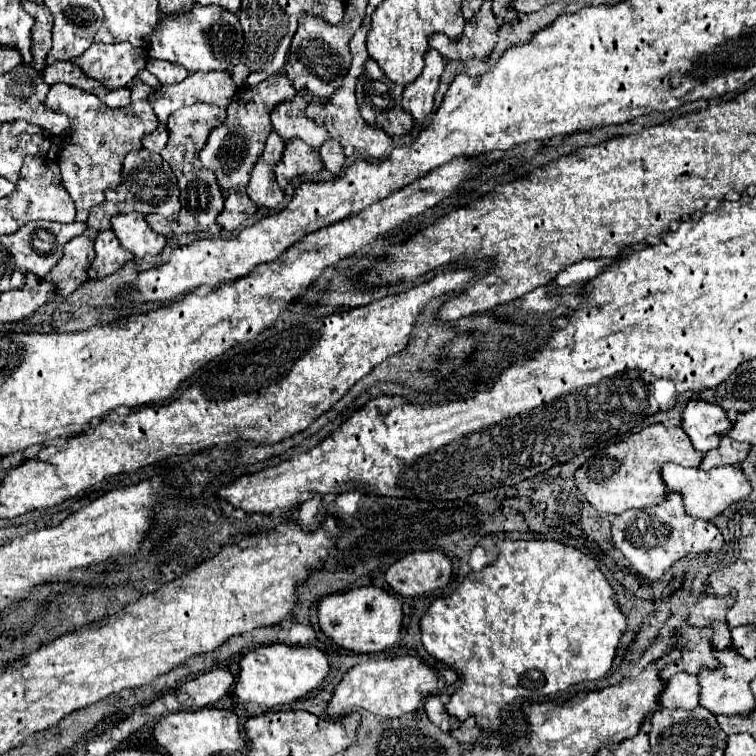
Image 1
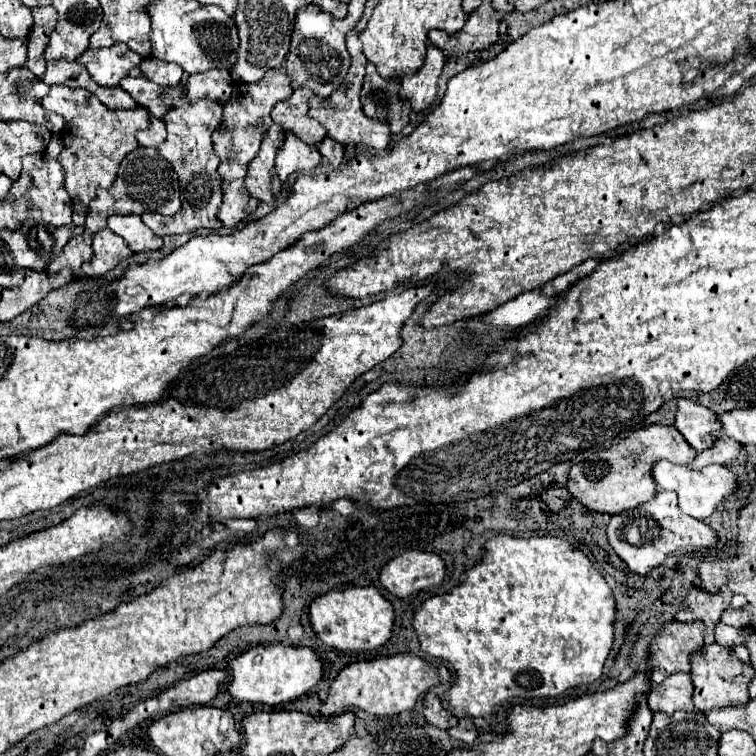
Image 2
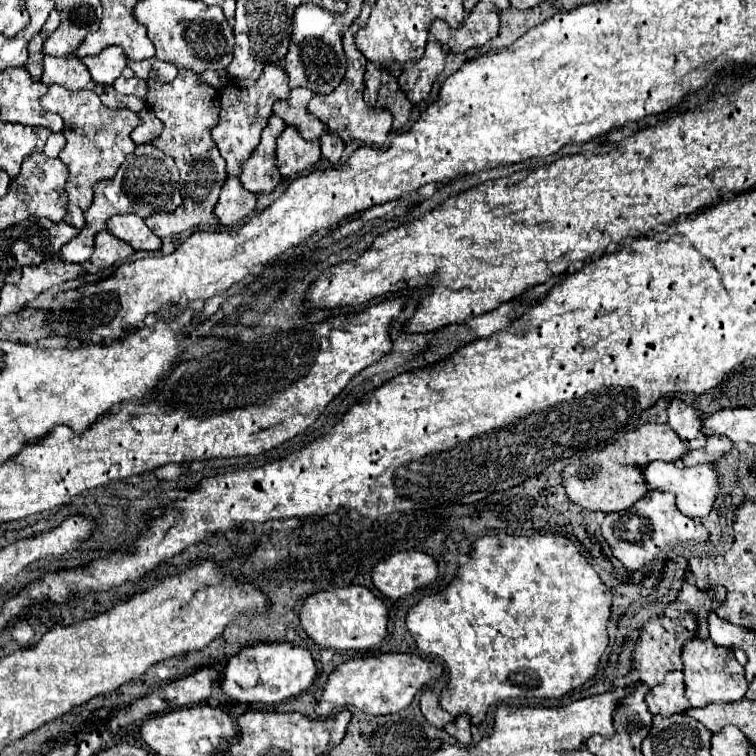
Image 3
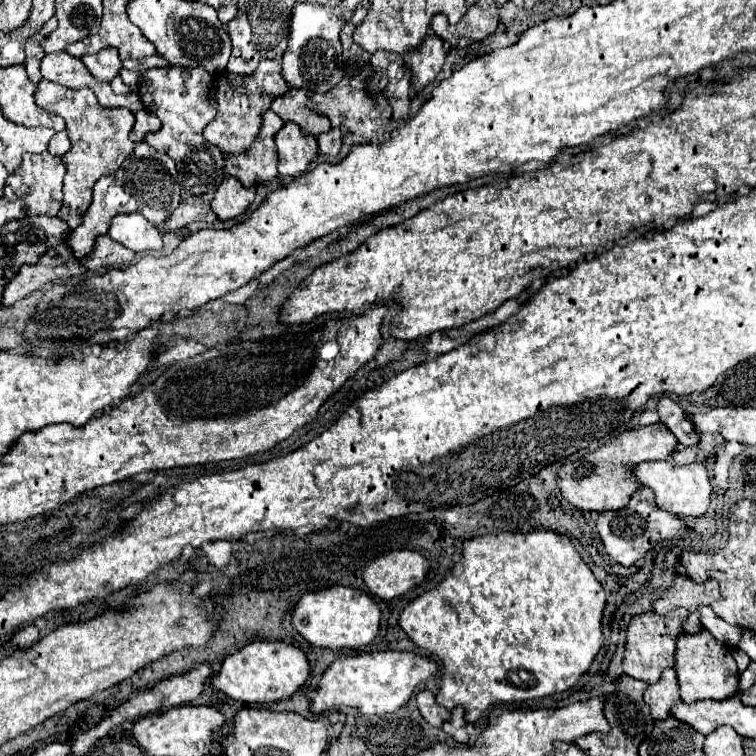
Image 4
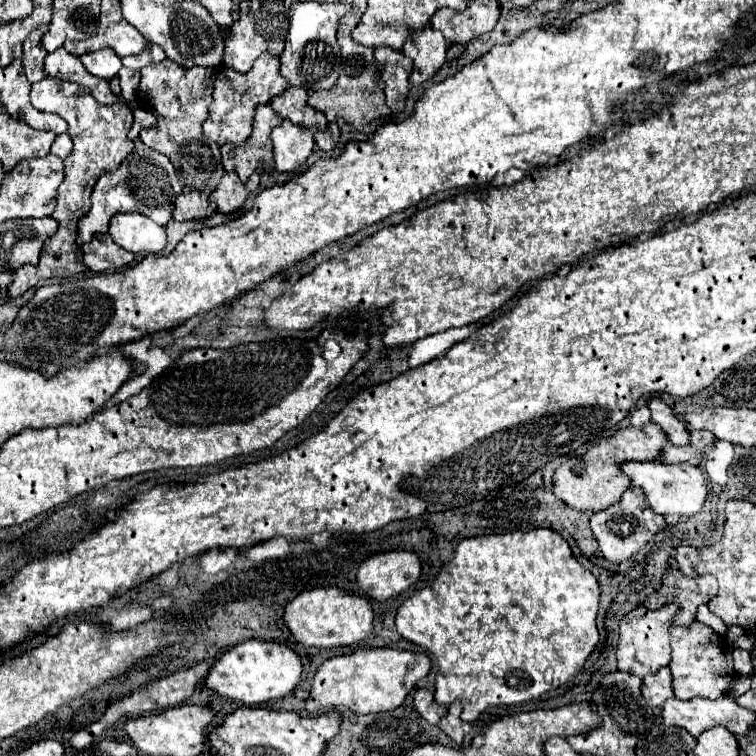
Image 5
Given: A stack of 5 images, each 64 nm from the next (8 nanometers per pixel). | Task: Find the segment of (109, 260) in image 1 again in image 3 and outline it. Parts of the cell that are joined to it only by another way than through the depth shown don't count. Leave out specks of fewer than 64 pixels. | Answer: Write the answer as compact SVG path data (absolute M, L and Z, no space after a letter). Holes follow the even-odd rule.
M102 230L96 234L96 242L94 242L94 254L92 258L86 262L86 272L96 274L100 270L106 270L110 266L114 266L118 260L126 260L134 254L132 248L128 248L128 244L124 244L122 240L118 240L116 236L112 236L108 230Z

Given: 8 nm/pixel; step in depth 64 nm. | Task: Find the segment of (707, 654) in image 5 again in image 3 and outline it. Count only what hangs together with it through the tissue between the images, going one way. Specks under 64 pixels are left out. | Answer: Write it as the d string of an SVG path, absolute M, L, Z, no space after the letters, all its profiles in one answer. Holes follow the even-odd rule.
M692 638L692 640L684 642L682 664L684 664L682 674L684 674L684 688L686 688L684 696L688 698L690 706L702 708L710 702L742 700L748 690L748 682L744 678L744 668L736 662L732 650L724 648L724 646L716 646L710 638L706 638L706 640Z

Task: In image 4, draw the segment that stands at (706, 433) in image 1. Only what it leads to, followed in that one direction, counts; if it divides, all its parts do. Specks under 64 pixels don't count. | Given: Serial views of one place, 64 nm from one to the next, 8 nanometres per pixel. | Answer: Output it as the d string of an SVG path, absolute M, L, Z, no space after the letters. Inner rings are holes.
M662 396L658 400L656 412L660 416L660 422L676 436L678 444L682 444L682 446L694 446L698 442L698 434L696 434L696 430L692 426L692 420L684 414L680 404L676 404L670 398Z

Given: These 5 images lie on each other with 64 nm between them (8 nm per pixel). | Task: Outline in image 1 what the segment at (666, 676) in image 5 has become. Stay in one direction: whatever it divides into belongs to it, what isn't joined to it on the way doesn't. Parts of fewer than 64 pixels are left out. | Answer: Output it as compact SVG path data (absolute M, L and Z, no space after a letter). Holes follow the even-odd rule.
M676 674L664 684L664 692L660 692L662 708L684 708L694 710L698 706L700 684L694 674Z

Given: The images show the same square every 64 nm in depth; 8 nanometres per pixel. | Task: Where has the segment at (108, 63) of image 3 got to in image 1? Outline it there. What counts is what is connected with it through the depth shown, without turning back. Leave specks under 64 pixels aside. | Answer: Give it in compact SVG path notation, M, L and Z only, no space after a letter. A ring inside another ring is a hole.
M128 42L120 44L92 44L82 56L72 60L86 76L98 80L108 90L124 88L146 66L148 52L134 48Z

